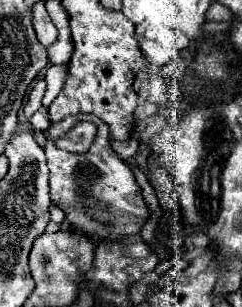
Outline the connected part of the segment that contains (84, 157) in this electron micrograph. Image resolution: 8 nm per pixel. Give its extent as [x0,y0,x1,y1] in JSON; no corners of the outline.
[43,114,149,246]

